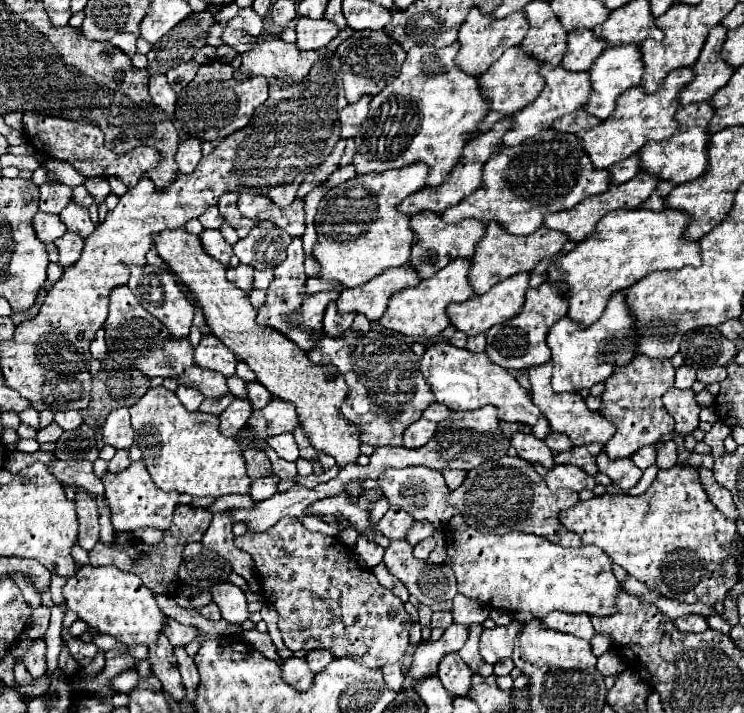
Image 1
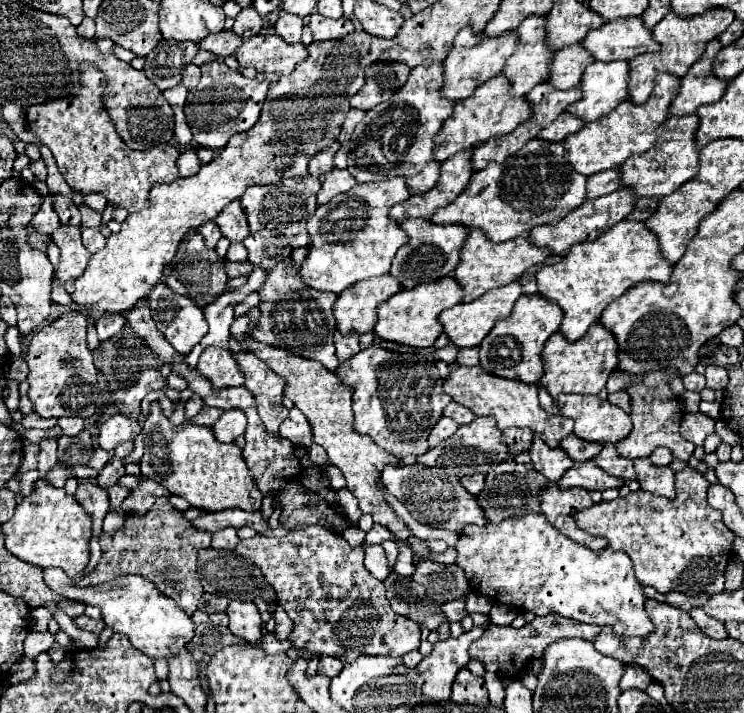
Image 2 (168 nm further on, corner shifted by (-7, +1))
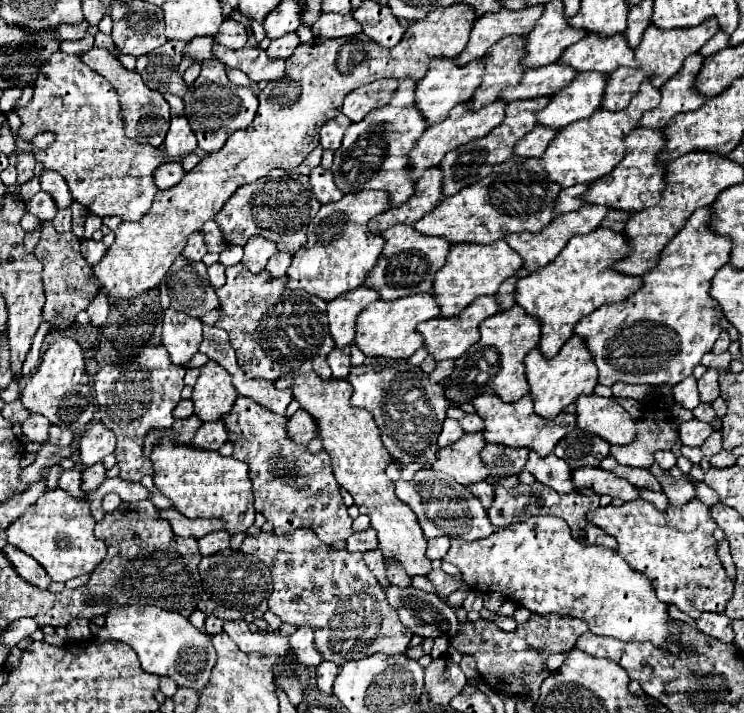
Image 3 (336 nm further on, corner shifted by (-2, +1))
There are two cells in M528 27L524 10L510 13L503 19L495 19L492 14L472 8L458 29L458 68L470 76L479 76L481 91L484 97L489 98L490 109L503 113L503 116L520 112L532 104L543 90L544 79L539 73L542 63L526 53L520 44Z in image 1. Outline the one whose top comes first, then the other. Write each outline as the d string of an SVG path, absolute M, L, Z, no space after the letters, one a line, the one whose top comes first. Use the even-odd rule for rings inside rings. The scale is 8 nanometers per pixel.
M472 8L458 29L459 48L456 57L458 68L470 76L482 75L503 55L505 49L519 45L523 41L528 27L529 21L526 20L524 10L510 13L503 19L495 19L492 14L485 14L478 8Z
M521 44L505 49L503 55L479 76L481 91L489 98L490 109L503 113L503 116L512 116L532 104L544 86L543 76L539 73L541 64L535 56L526 53Z

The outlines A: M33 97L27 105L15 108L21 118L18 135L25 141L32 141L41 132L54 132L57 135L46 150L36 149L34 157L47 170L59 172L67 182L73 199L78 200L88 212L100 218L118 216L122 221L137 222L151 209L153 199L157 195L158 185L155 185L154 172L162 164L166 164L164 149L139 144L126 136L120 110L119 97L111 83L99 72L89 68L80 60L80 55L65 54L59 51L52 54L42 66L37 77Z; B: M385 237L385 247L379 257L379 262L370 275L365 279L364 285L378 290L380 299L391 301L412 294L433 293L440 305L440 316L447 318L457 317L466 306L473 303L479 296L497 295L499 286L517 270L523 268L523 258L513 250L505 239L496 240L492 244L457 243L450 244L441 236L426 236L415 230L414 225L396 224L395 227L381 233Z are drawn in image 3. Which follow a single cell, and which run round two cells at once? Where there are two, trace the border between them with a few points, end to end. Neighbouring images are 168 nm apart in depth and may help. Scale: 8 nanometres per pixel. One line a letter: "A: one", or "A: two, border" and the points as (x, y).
A: one
B: two, border (452, 244), (444, 264), (435, 274), (432, 292)

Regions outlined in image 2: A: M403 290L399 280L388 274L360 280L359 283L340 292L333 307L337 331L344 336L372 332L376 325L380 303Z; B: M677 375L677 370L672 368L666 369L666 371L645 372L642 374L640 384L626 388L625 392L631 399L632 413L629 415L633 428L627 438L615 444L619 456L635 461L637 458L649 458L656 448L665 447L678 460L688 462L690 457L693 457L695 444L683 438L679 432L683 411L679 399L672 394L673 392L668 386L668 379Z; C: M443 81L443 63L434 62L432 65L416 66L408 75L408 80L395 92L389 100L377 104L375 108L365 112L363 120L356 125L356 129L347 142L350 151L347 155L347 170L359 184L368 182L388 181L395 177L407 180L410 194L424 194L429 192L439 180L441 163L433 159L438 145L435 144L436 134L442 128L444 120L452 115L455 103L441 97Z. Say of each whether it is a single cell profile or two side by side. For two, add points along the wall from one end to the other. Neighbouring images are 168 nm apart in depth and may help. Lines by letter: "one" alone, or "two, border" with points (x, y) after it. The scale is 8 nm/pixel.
A: one
B: one
C: one

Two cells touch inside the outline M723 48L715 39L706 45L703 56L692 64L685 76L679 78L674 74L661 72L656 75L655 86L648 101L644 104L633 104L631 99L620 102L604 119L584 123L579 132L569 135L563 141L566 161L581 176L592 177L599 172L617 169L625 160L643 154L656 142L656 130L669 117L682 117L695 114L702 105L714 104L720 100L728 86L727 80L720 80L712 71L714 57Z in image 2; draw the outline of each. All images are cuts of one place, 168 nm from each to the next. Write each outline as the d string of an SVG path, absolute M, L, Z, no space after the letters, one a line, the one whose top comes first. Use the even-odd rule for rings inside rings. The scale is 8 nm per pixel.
M717 39L709 42L703 56L680 78L680 88L668 109L669 117L695 114L698 107L714 104L722 98L728 81L720 80L712 71L712 61L721 48Z
M661 72L656 75L655 86L648 101L644 104L633 104L631 99L620 102L604 119L584 123L579 132L569 135L563 141L566 161L581 176L592 177L599 172L617 169L625 160L643 154L656 142L656 130L669 118L668 109L680 88L679 76Z

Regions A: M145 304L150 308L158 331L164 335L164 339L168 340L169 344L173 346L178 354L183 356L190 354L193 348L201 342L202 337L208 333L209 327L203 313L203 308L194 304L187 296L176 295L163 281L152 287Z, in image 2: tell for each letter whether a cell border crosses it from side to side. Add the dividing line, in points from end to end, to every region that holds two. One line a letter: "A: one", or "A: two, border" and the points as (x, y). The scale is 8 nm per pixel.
A: one

